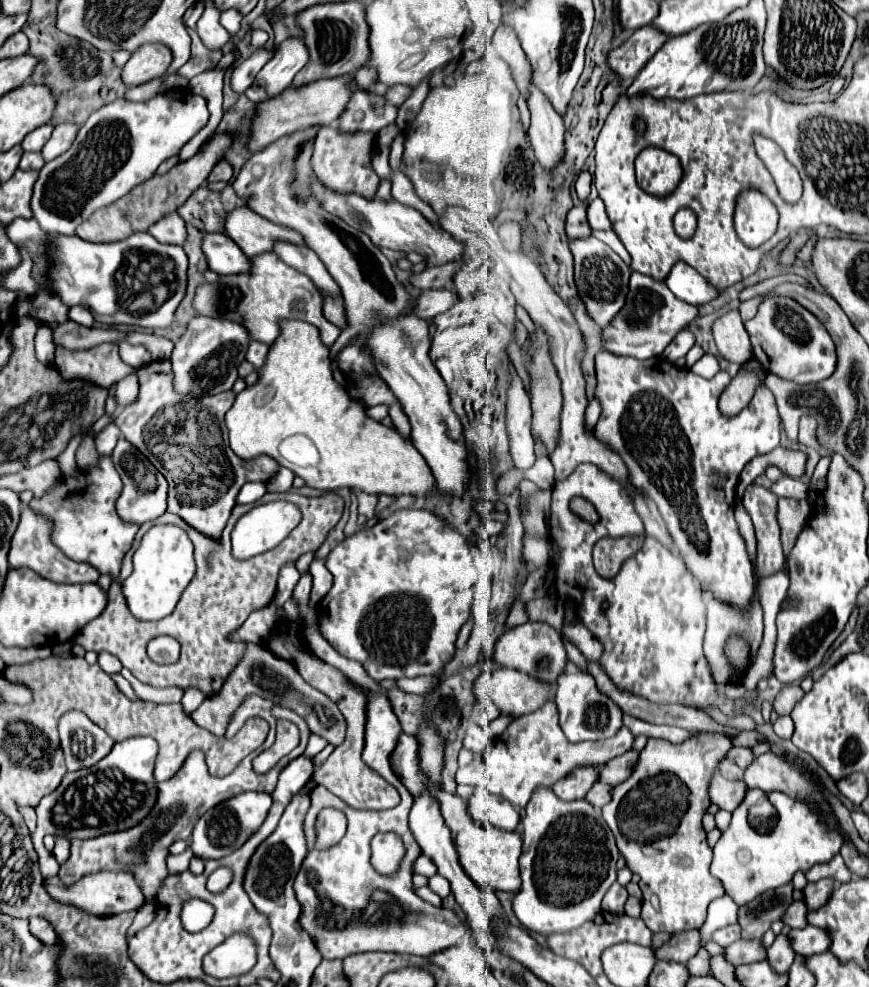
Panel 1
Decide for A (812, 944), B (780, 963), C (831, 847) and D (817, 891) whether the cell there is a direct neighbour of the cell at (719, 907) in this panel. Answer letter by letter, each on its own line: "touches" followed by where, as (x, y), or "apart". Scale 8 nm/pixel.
A: apart
B: apart
C: touches (732, 898)
D: apart

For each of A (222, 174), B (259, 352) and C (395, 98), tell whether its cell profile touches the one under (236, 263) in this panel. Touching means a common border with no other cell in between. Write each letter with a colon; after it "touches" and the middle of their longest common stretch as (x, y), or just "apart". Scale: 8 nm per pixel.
A: apart
B: apart
C: apart

